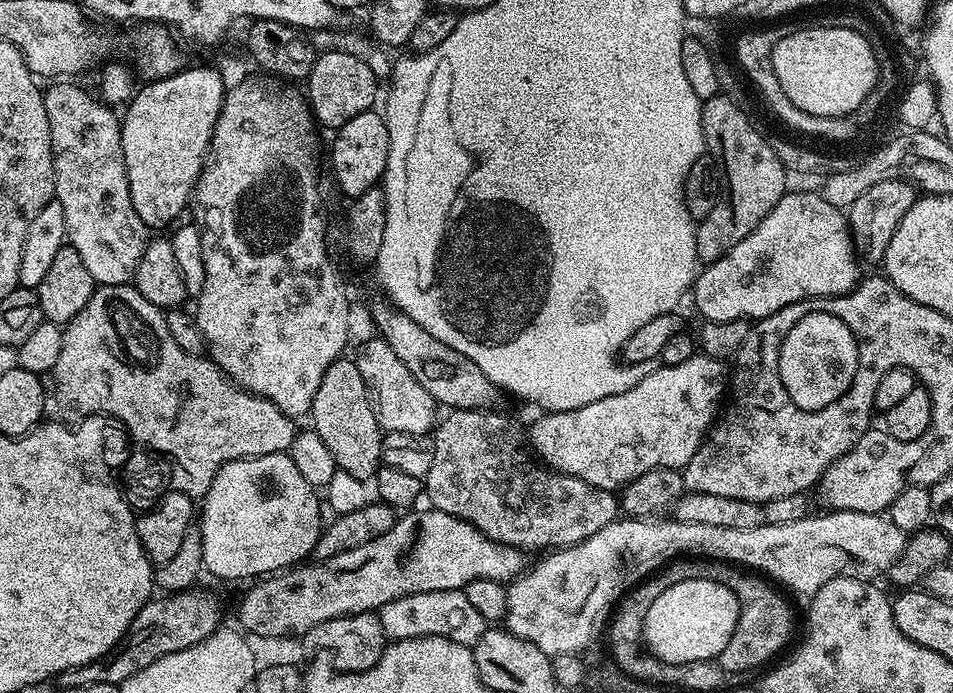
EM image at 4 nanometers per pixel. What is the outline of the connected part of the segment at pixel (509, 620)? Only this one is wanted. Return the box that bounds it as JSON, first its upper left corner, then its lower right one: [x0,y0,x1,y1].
[503,510,906,657]

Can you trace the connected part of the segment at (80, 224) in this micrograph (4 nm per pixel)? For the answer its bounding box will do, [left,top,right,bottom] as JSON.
[44,82,150,285]

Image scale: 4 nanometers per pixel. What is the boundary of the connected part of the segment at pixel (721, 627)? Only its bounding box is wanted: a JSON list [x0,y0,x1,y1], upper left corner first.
[643,577,738,664]

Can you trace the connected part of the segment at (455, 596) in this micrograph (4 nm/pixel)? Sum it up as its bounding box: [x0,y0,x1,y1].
[378,588,486,645]

